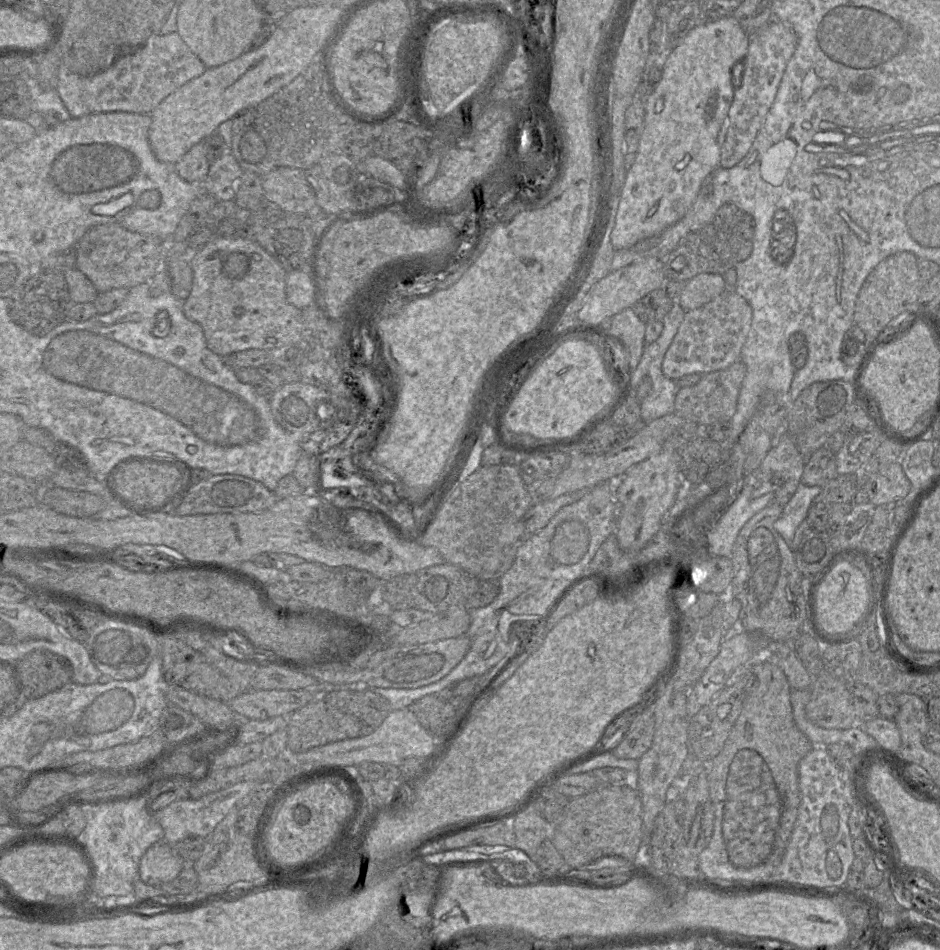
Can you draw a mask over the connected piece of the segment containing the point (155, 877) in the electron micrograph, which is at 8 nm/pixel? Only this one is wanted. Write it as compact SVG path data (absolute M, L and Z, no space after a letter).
M166 842L150 846L142 856L138 878L149 885L160 885L174 880L185 866L185 861Z

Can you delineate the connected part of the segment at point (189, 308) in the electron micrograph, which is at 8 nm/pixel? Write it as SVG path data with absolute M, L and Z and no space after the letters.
M215 238L199 248L192 250L188 261L193 271L193 283L189 296L184 300L184 314L191 321L199 323L204 332L207 347L220 357L228 357L233 353L248 350L260 349L272 352L281 352L285 348L296 345L305 334L303 325L302 309L289 302L286 293L287 271L282 264L273 256L267 253L257 242L249 238Z

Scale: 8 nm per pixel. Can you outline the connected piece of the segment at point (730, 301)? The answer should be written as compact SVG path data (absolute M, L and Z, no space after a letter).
M729 288L709 303L686 311L685 317L668 348L663 363L663 374L679 380L689 374L707 374L730 367L740 360L741 350L748 336L752 308L734 288Z

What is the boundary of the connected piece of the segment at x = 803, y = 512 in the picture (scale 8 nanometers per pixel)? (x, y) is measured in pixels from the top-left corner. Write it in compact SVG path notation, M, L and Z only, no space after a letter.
M801 482L785 505L781 516L774 523L774 527L787 544L791 544L797 528L807 518L813 500L820 493L820 486L809 486Z

